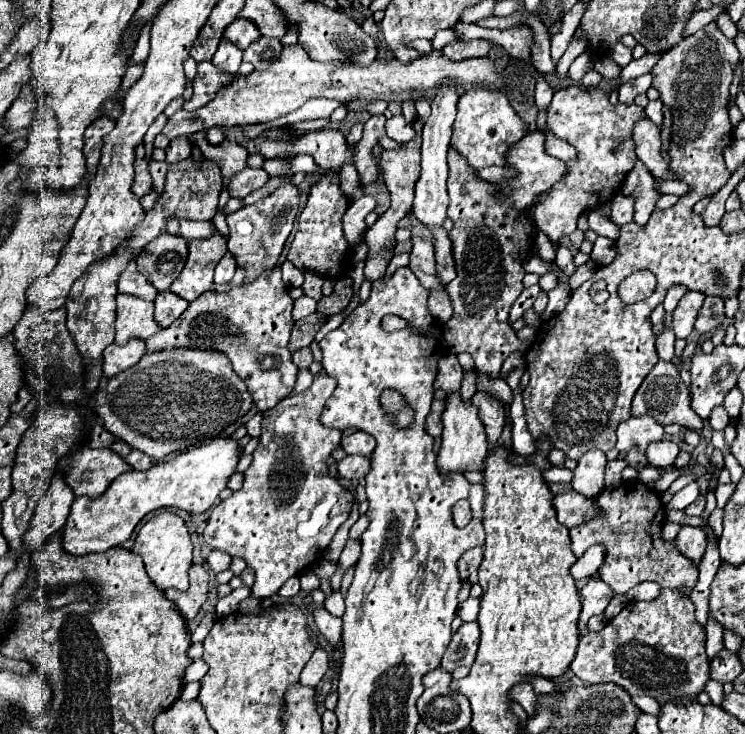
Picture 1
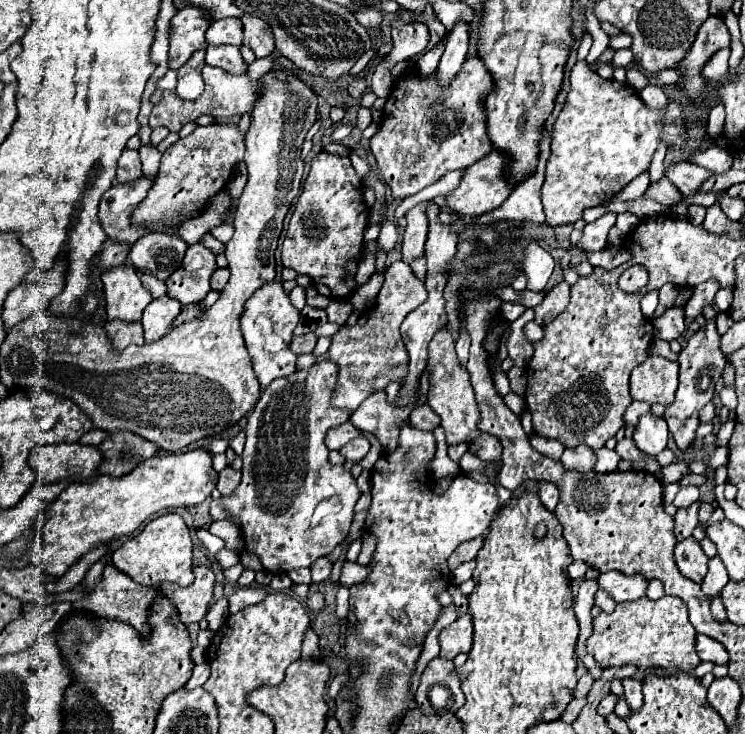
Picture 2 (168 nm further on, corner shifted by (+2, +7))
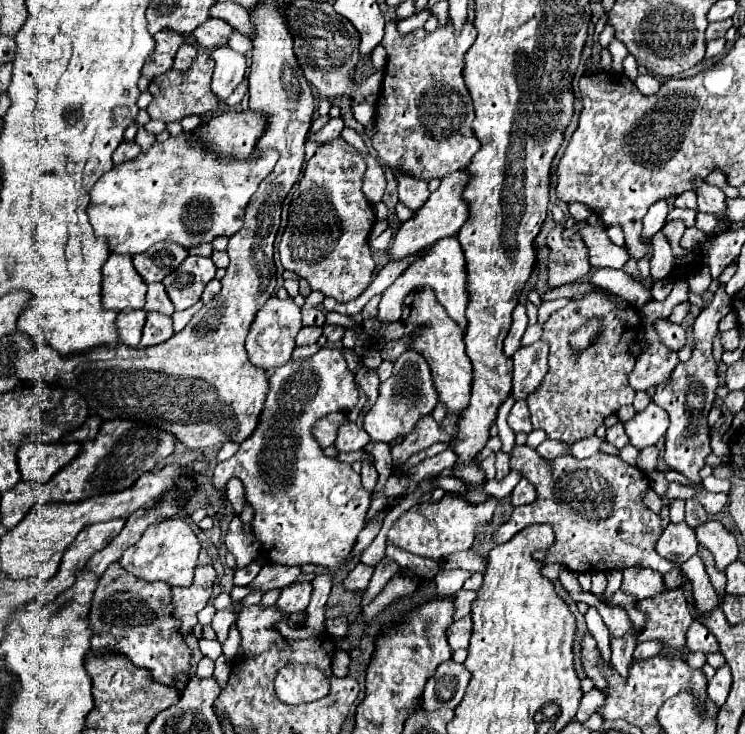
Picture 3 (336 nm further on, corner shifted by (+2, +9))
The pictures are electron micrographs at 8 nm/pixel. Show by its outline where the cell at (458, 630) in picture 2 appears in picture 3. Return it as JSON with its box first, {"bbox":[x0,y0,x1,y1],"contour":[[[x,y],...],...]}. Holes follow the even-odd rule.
{"bbox":[447,616,471,650],"contour":[[[465,616],[461,620],[455,620],[449,628],[447,628],[447,638],[449,638],[449,646],[453,650],[457,648],[469,648],[469,638],[471,638],[471,618]]]}

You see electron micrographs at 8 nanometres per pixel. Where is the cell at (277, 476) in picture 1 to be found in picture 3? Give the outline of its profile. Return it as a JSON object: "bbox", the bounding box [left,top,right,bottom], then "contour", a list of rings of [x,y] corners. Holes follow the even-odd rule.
{"bbox":[212,348,369,570],"contour":[[[321,348],[315,356],[307,360],[289,360],[289,364],[277,368],[269,376],[269,394],[265,408],[259,416],[259,424],[253,434],[241,442],[237,454],[213,470],[212,482],[221,492],[231,476],[241,478],[247,494],[247,502],[253,506],[253,534],[263,546],[261,550],[269,554],[271,564],[283,566],[303,566],[319,564],[331,570],[341,568],[349,558],[349,552],[357,540],[357,534],[365,526],[365,514],[369,510],[369,494],[363,494],[361,476],[353,468],[335,458],[327,458],[317,438],[313,436],[313,426],[317,420],[331,412],[351,412],[359,402],[359,390],[355,384],[355,374],[347,368],[343,352],[339,348]]]}

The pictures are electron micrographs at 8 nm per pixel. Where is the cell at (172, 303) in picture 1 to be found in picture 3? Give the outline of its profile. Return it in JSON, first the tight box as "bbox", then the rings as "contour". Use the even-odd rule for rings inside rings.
{"bbox":[139,312,173,346],"contour":[[[149,312],[139,346],[155,346],[173,336],[173,320],[161,312]]]}

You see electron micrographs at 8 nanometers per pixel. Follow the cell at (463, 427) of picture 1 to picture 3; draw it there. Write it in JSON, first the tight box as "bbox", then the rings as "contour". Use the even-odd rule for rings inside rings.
{"bbox":[379,288,473,414],"contour":[[[419,288],[415,292],[409,292],[409,296],[405,298],[405,304],[403,304],[401,320],[383,324],[379,332],[387,340],[399,340],[399,338],[411,334],[421,324],[425,324],[427,328],[421,336],[417,336],[411,342],[411,348],[425,354],[425,360],[429,362],[431,376],[433,376],[435,390],[439,394],[439,404],[443,404],[449,414],[461,414],[469,406],[469,398],[471,398],[471,380],[473,380],[471,378],[471,360],[465,354],[461,328],[457,326],[457,322],[453,322],[447,316],[447,312],[441,308],[441,304],[437,304],[433,290]]]}

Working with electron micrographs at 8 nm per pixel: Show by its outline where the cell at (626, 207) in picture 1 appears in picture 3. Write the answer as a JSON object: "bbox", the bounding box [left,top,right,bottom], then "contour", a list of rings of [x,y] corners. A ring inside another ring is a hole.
{"bbox":[547,224,591,286],"contour":[[[557,224],[547,238],[549,246],[549,284],[561,286],[567,282],[575,282],[583,278],[591,264],[589,264],[589,250],[583,238],[563,238],[561,226]]]}

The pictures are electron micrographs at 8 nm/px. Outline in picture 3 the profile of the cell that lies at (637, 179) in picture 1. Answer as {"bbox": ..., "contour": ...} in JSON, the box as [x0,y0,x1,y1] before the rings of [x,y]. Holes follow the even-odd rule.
{"bbox":[675,192,697,208],"contour":[[[683,192],[675,198],[675,206],[677,208],[695,208],[697,200],[695,200],[695,192]]]}

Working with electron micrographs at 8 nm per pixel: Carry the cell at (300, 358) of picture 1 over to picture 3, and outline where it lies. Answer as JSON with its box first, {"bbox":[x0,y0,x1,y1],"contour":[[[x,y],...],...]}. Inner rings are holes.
{"bbox":[297,328,323,346],"contour":[[[301,328],[301,332],[297,334],[297,346],[307,346],[307,344],[315,344],[319,340],[319,336],[323,334],[323,328]]]}

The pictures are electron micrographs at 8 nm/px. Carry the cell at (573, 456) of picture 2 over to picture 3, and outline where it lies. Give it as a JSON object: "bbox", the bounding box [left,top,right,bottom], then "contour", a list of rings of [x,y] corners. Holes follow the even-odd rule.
{"bbox":[537,440,571,460],"contour":[[[545,440],[543,444],[537,446],[537,452],[541,452],[541,456],[545,456],[547,460],[555,460],[559,456],[571,454],[571,446],[561,440]]]}

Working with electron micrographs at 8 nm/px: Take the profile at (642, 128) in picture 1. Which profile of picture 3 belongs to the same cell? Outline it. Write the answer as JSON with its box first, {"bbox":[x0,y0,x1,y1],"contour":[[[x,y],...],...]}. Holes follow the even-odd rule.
{"bbox":[693,178,725,216],"contour":[[[695,178],[693,184],[697,184],[695,186],[697,210],[699,212],[711,212],[711,214],[725,216],[725,194],[719,188],[715,188],[715,186],[709,186],[701,178]]]}

